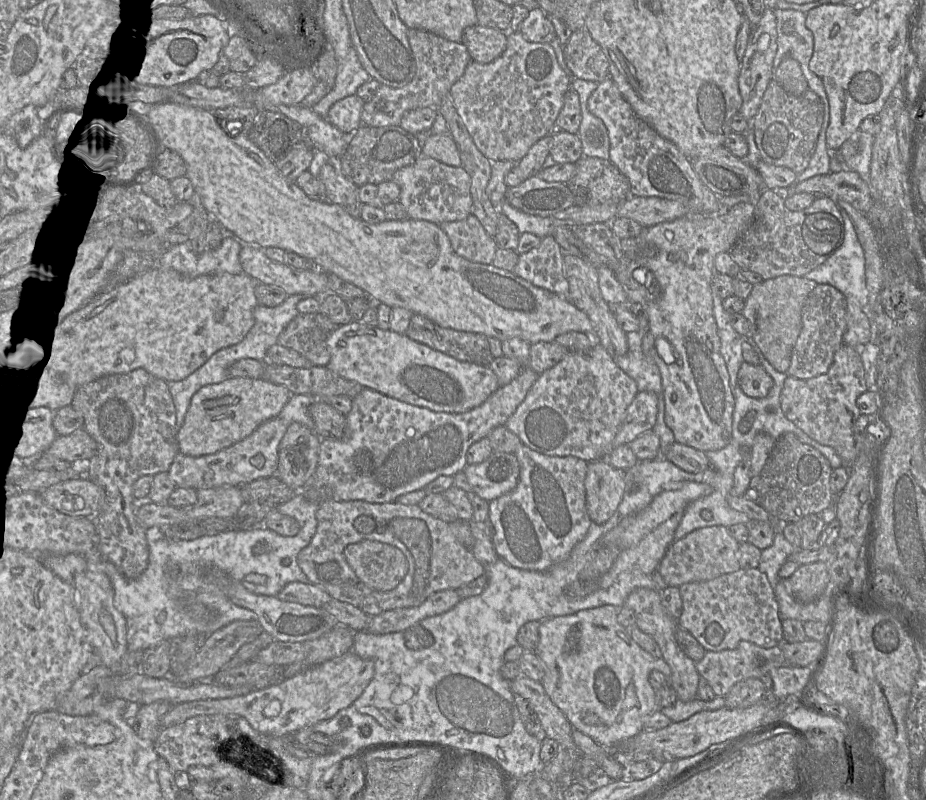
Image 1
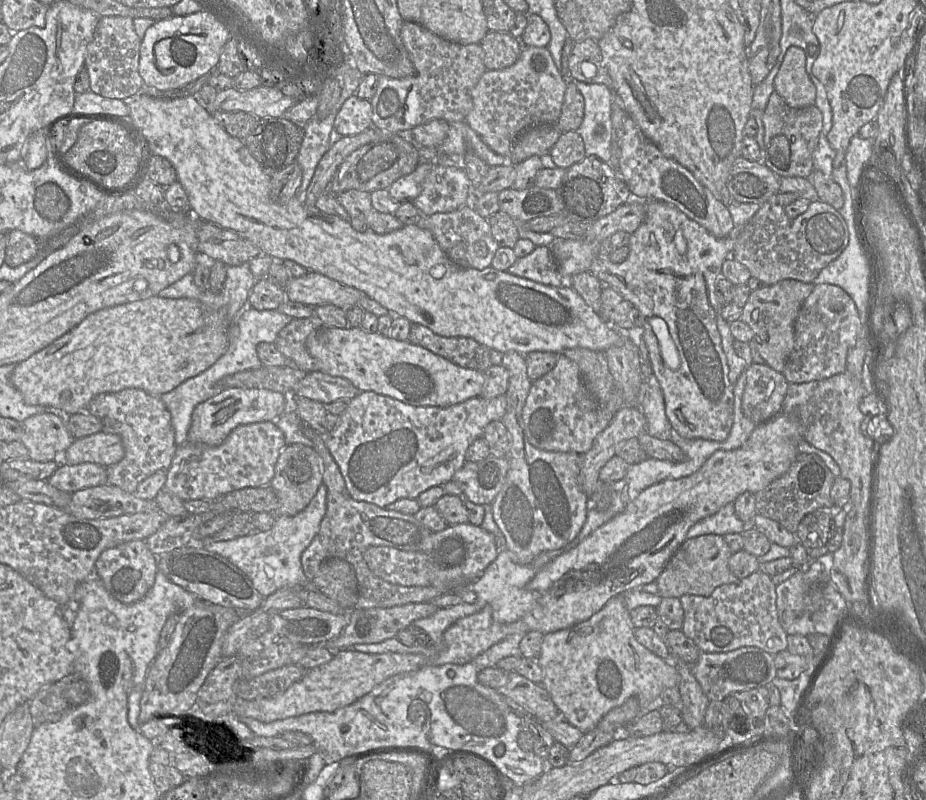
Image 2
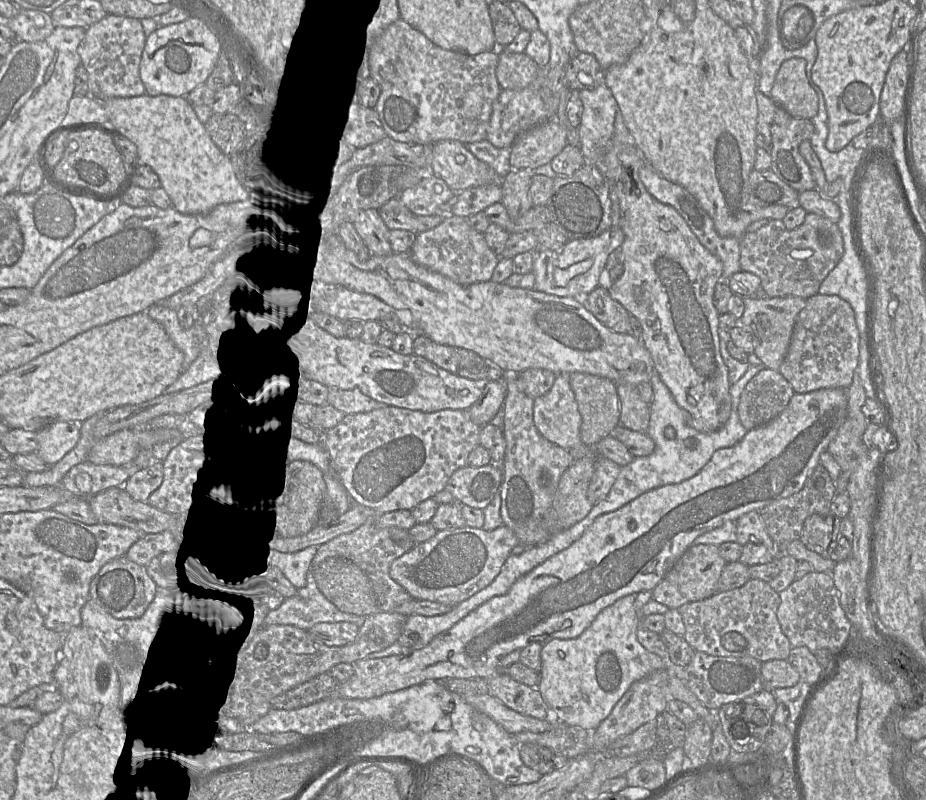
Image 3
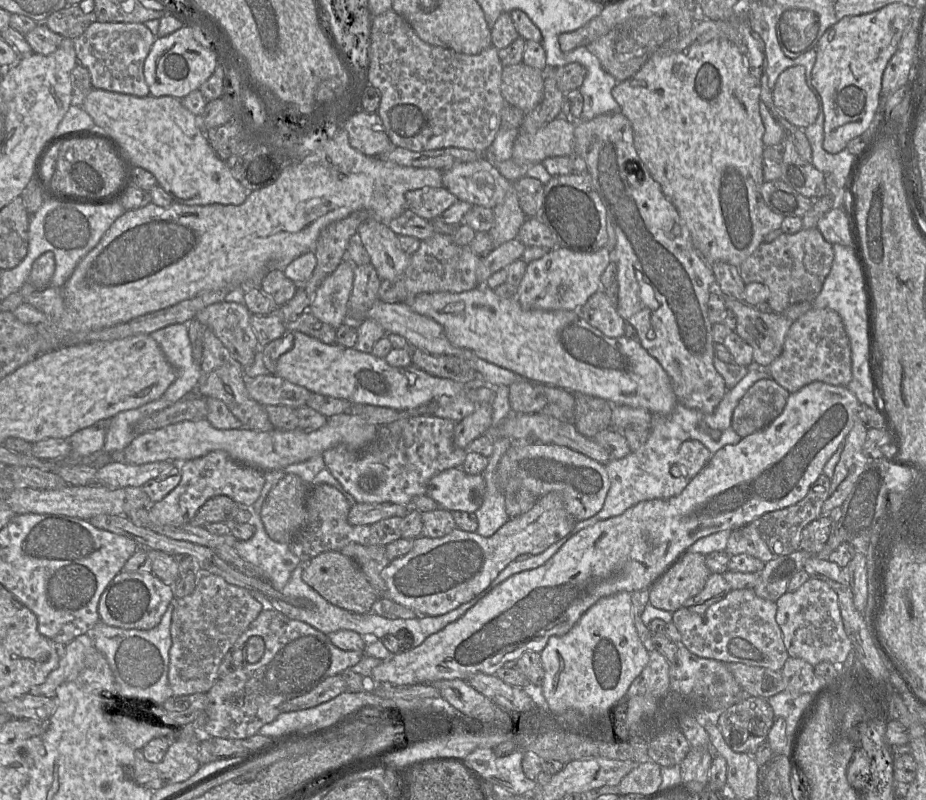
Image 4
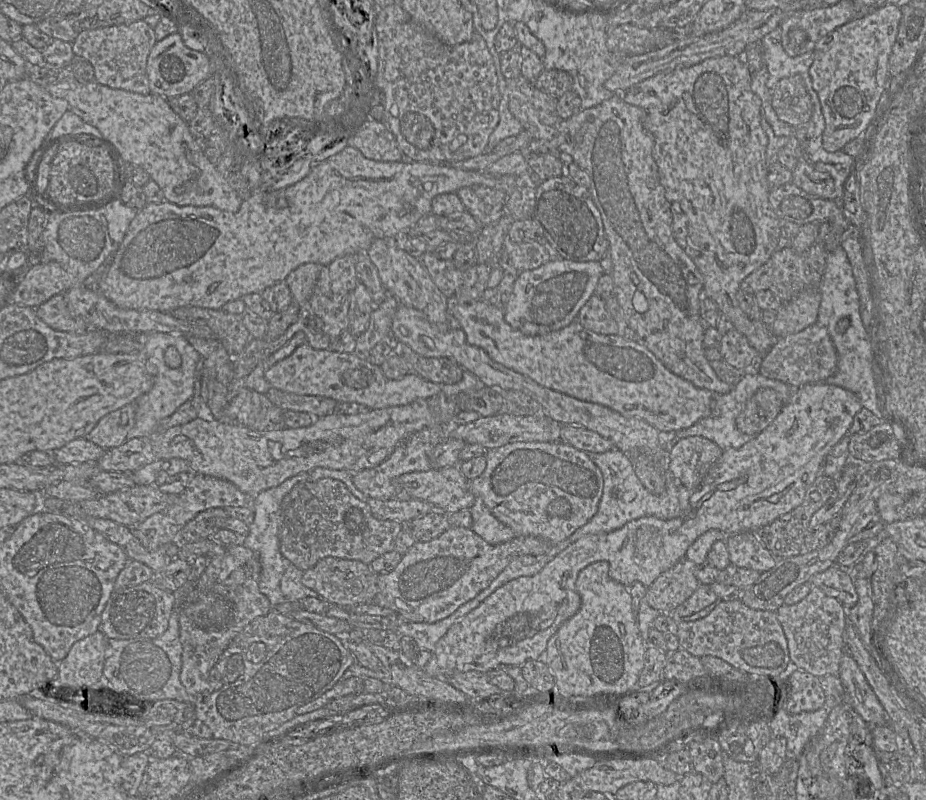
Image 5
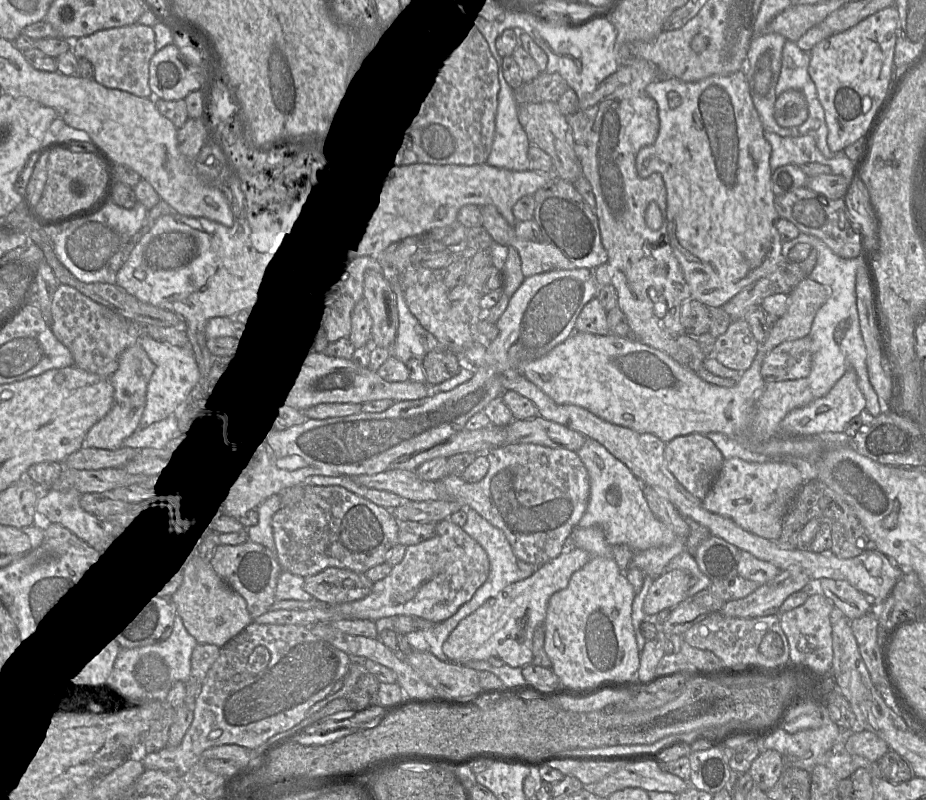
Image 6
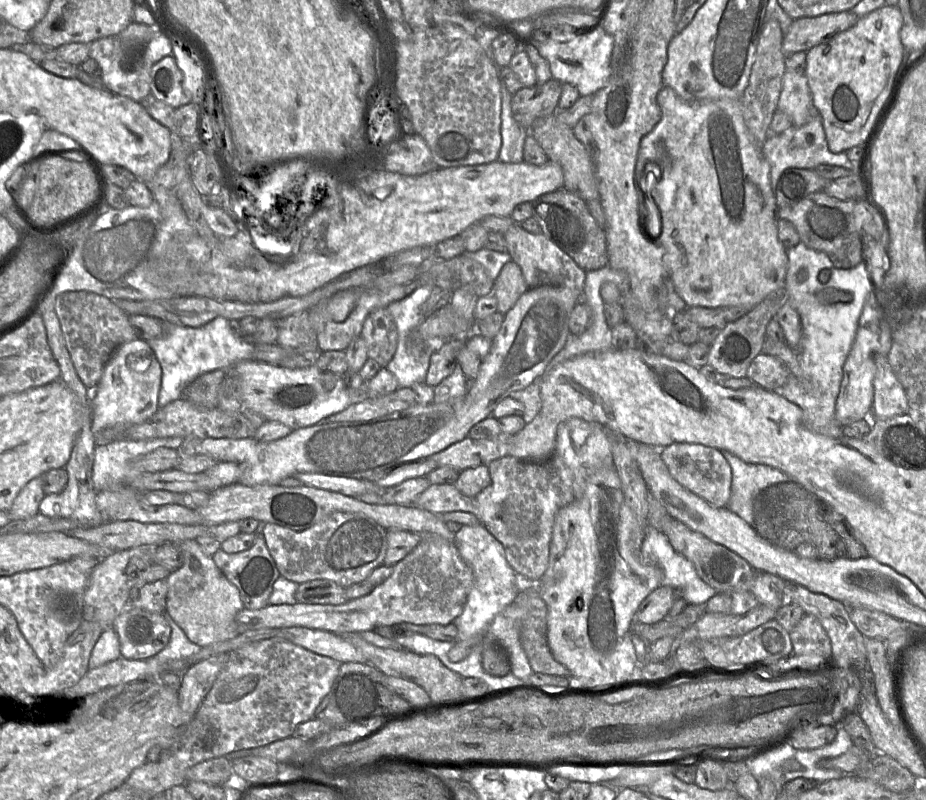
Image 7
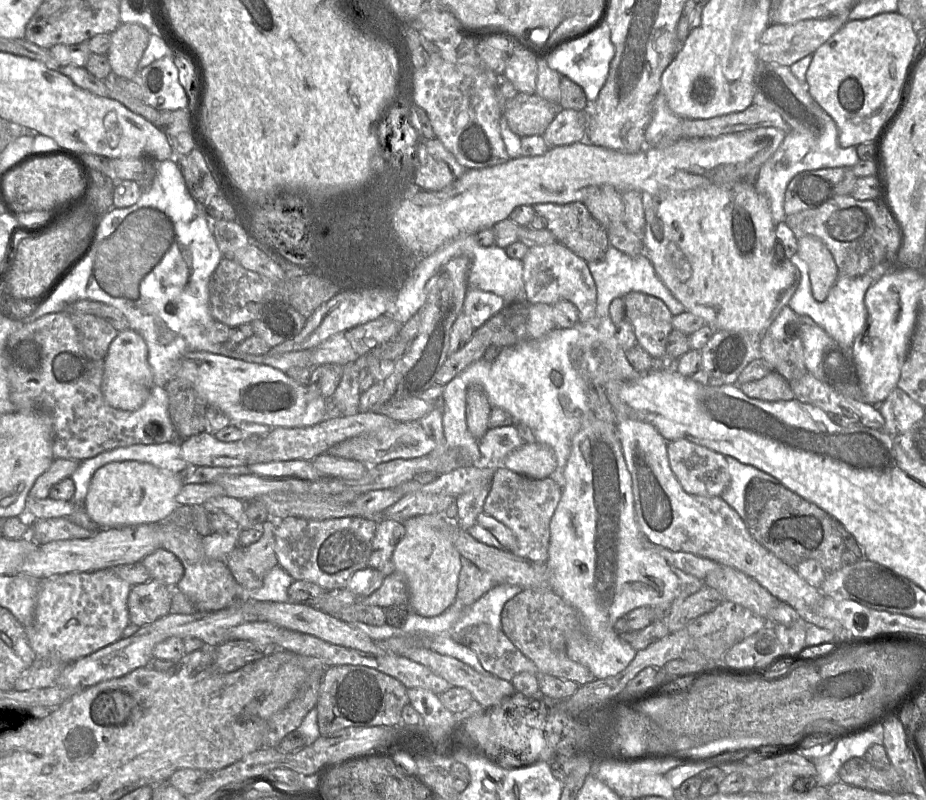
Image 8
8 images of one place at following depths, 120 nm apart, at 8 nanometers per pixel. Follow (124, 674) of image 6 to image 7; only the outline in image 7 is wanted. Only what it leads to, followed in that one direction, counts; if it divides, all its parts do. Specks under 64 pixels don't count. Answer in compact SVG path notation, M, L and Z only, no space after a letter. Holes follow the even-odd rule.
M165 612L165 618L171 628L170 640L163 650L146 660L147 679L159 680L162 674L173 669L181 669L172 667L178 667L182 664L186 664L187 661L189 661L189 659L191 659L195 654L197 654L202 648L188 639L182 628L172 619L169 614L167 614L167 612Z

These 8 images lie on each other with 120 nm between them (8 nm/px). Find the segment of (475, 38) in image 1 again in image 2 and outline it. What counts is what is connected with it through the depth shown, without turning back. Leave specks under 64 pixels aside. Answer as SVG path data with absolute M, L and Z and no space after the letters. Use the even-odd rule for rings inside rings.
M488 31L479 43L487 70L502 70L512 66L522 51L521 41L509 32Z

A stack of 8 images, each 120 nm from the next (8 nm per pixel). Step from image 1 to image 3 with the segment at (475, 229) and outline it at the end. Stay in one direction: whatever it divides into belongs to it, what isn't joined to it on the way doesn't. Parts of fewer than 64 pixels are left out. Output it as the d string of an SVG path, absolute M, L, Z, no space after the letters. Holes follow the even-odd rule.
M448 214L435 228L417 234L409 251L411 259L460 285L491 280L499 256L488 246L484 233L474 230L467 218Z

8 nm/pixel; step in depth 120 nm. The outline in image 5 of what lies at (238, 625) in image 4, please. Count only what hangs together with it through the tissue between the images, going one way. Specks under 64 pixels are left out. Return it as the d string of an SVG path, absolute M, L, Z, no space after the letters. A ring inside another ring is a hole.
M241 544L227 546L223 555L209 559L195 584L186 583L177 592L182 644L180 681L191 696L207 695L222 687L223 679L214 667L221 654L245 626L272 610L269 599L259 590L261 570L256 552Z

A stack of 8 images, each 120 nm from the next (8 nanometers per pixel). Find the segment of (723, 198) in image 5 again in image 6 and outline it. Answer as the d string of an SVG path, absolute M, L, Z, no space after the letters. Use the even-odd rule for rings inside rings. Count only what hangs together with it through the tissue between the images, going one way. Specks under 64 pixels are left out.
M743 70L729 75L713 75L697 82L684 82L673 77L660 77L649 83L646 93L658 105L659 131L656 140L643 147L636 157L636 170L641 178L660 173L667 189L668 233L675 257L677 258L684 278L690 287L690 295L709 308L722 307L743 288L754 281L772 273L782 262L782 241L777 229L780 218L775 209L775 195L772 191L770 156L771 145L764 137L764 128L750 94L750 85Z

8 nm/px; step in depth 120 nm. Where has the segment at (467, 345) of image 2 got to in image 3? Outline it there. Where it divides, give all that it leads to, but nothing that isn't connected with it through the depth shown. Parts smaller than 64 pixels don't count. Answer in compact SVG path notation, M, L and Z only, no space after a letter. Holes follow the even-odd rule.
M413 335L413 354L470 380L491 379L495 375L493 365L478 354L463 348L439 345L425 335Z

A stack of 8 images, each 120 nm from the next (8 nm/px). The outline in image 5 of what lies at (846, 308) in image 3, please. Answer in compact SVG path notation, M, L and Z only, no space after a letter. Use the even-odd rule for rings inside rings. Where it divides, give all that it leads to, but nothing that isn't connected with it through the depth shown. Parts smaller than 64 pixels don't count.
M814 323L798 333L776 339L772 348L765 355L760 355L757 361L757 371L769 379L780 380L792 387L798 388L806 384L824 382L836 372L837 361L837 352L828 330Z

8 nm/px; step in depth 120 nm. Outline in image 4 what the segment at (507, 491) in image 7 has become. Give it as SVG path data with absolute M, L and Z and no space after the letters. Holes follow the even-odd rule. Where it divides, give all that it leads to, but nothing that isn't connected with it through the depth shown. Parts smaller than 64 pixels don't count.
M513 442L507 449L496 469L496 482L503 495L511 478L516 478L537 498L549 492L561 493L566 511L577 522L601 510L611 484L604 464L568 447L539 442Z

